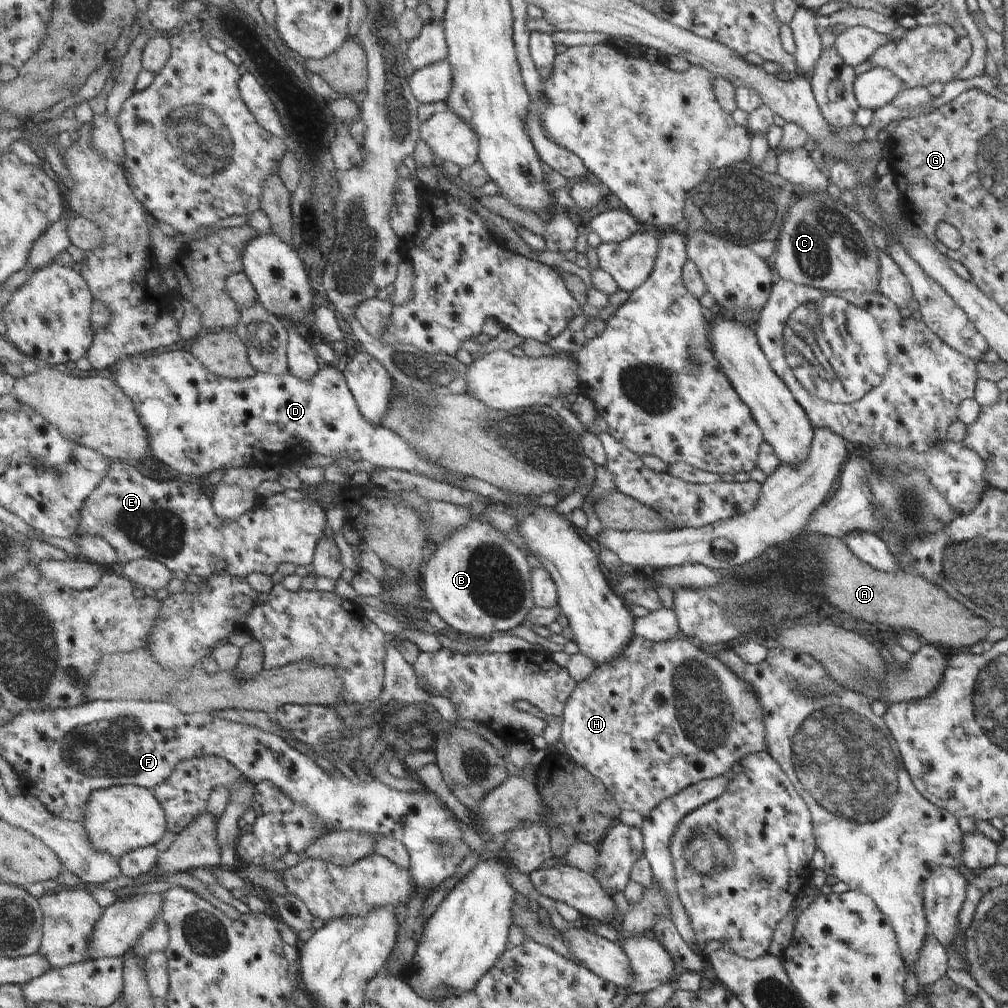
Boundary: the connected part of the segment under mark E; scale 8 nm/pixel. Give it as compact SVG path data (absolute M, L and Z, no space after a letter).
M121 461L113 462L110 472L85 501L77 537L97 536L107 540L117 551L118 566L137 559L153 559L163 563L171 572L195 574L200 579L217 574L246 577L253 573L263 573L273 576L278 572L277 566L284 562L311 569L317 544L325 536L327 512L317 503L295 501L277 493L273 500L260 500L255 508L243 513L243 516L221 520L200 482L193 483L184 477L158 482L141 474L135 463Z

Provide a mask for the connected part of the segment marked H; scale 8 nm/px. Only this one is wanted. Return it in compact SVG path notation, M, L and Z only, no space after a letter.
M682 635L667 642L651 642L646 638L634 637L631 644L625 646L625 652L616 659L616 662L596 665L595 672L587 680L578 683L564 710L562 743L565 746L565 752L571 755L579 766L587 768L593 776L603 781L623 811L639 812L643 818L649 818L653 810L657 810L657 806L661 806L664 800L677 796L701 780L721 776L729 771L734 763L739 764L741 758L745 758L747 754L767 753L761 716L763 716L761 702L757 702L757 696L751 692L751 688L737 674L733 674L733 670L727 670L727 666L715 660L713 654L700 650L695 640Z

